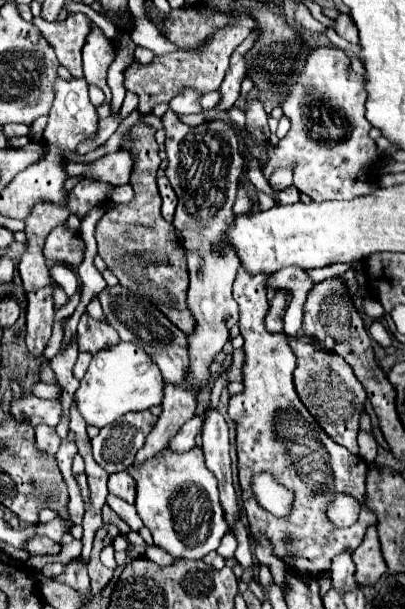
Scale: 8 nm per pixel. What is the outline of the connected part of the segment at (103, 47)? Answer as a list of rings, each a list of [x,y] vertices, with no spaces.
[[[94,27],[86,39],[82,59],[84,59],[84,79],[92,85],[98,85],[106,95],[104,103],[96,109],[98,119],[108,117],[110,113],[110,87],[106,85],[106,71],[114,61],[114,57],[116,57],[116,49],[112,41],[98,27]]]

